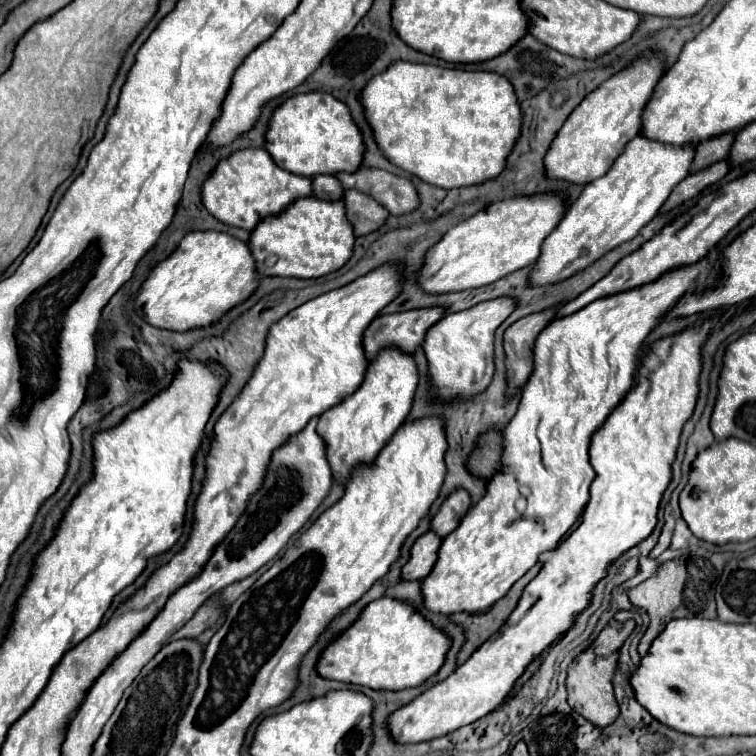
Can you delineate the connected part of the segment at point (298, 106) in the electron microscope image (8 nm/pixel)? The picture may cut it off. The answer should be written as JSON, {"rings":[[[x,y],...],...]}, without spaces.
{"rings":[[[301,93],[287,99],[283,105],[279,105],[269,121],[269,131],[265,135],[265,149],[271,153],[273,161],[281,165],[281,169],[289,173],[297,173],[303,177],[315,177],[315,175],[337,175],[341,171],[355,173],[363,163],[365,143],[361,137],[361,131],[357,129],[357,123],[353,121],[349,107],[341,101],[337,101],[329,93]]]}

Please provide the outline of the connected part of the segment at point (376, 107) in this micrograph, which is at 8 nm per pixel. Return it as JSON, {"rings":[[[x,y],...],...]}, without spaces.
{"rings":[[[399,61],[361,91],[367,121],[385,157],[443,189],[481,185],[503,169],[521,135],[521,107],[511,81],[491,71],[443,69]]]}

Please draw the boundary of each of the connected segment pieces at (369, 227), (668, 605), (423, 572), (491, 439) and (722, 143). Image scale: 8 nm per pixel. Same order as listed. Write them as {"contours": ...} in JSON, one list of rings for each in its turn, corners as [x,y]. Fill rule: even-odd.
{"contours":[[[[349,189],[349,191],[345,191],[343,201],[347,207],[347,219],[353,223],[357,237],[377,231],[381,225],[385,225],[385,221],[389,217],[389,211],[365,193]]],[[[673,559],[673,561],[663,563],[663,565],[659,567],[659,571],[657,571],[651,579],[639,583],[637,587],[633,587],[633,589],[629,591],[629,599],[631,599],[631,603],[633,603],[635,607],[645,609],[647,615],[649,615],[649,619],[651,619],[649,629],[645,631],[643,639],[639,641],[639,655],[641,655],[641,657],[645,657],[645,653],[649,651],[653,639],[655,639],[655,637],[665,629],[667,621],[673,619],[673,611],[679,609],[679,607],[683,607],[683,597],[681,597],[681,593],[683,593],[685,579],[687,579],[685,559]]],[[[433,531],[421,535],[411,549],[411,559],[403,567],[403,579],[425,579],[437,561],[441,541],[443,539]]],[[[491,431],[479,441],[481,449],[475,449],[473,459],[469,461],[469,469],[485,479],[491,479],[501,461],[501,433]]],[[[727,133],[727,135],[713,137],[709,141],[703,141],[695,149],[695,159],[693,159],[693,165],[689,171],[697,173],[697,169],[705,169],[705,165],[713,165],[713,161],[721,161],[721,157],[727,157],[733,137],[735,137],[733,133]]]]}

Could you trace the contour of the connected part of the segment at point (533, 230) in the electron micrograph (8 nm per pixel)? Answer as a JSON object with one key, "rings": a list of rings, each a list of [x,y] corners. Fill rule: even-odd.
{"rings":[[[555,193],[513,197],[493,203],[449,229],[443,239],[425,253],[423,265],[417,271],[417,285],[429,295],[445,295],[477,289],[517,269],[529,267],[541,253],[541,241],[557,227],[563,213],[565,201]]]}

